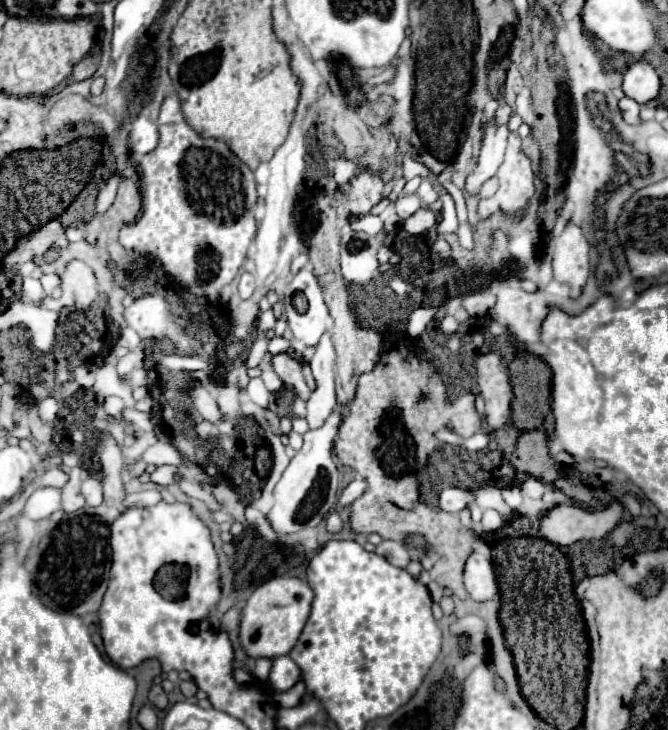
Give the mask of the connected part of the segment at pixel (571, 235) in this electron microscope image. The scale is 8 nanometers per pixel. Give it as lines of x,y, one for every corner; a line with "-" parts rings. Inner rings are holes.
566,224
560,238
554,240
552,252
552,270
554,280
570,288
570,298
578,298
588,280
588,242
582,230
574,224

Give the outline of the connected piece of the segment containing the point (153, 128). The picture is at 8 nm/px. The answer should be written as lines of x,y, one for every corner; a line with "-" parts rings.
138,116
130,130
130,150
134,154
148,154
158,144
158,126
146,116

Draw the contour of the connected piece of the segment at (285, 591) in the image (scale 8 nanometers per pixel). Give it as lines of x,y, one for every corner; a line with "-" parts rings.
276,576
264,582
252,592
252,596
246,602
246,608
242,610
238,634
240,646
252,658
276,658
288,654
294,648
308,620
310,606
312,606
312,590
308,588
306,580
296,576

